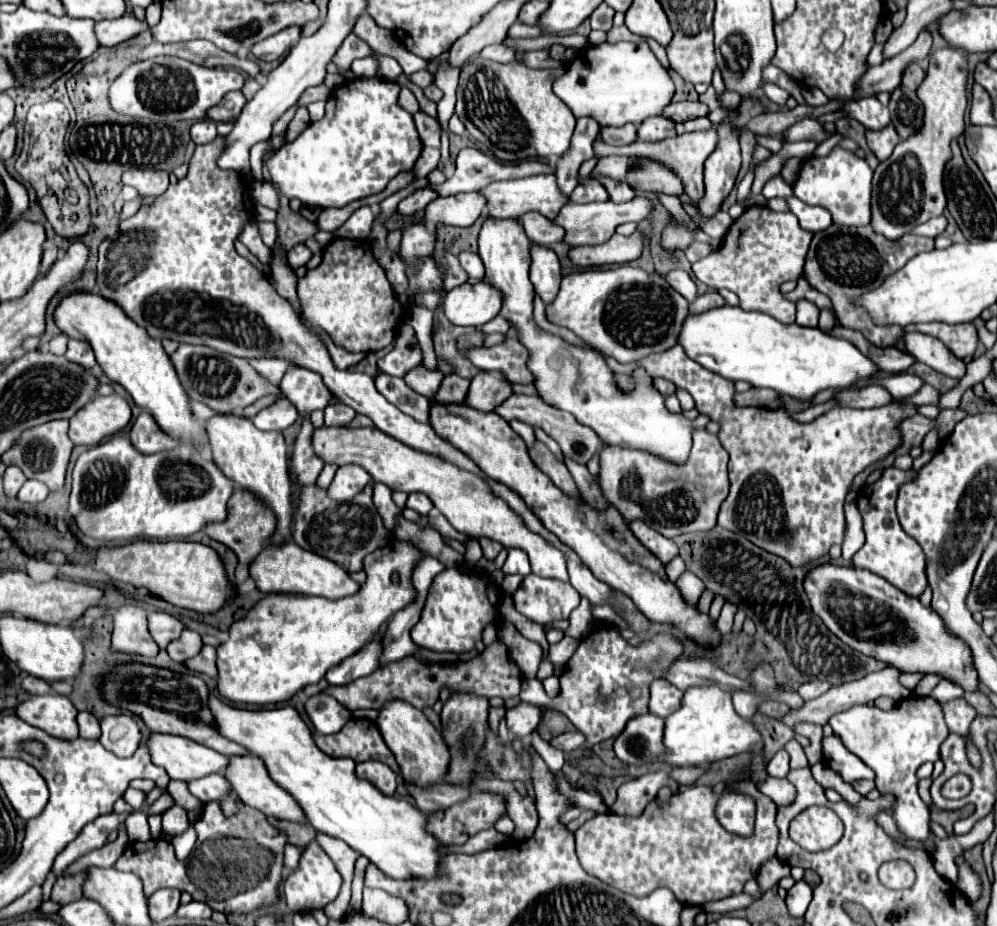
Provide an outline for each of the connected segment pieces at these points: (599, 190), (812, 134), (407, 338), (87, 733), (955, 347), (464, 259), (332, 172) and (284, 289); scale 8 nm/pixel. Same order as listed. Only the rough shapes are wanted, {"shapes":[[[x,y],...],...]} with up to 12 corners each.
{"shapes":[[[599,181],[581,183],[571,203],[605,201],[609,195]],[[801,119],[781,133],[783,141],[825,141],[815,119]],[[407,325],[395,347],[377,361],[379,369],[403,377],[421,363],[415,331]],[[81,711],[77,715],[79,737],[99,739],[99,719]],[[917,323],[905,331],[937,337],[959,359],[973,357],[977,329]],[[463,251],[459,263],[473,281],[483,279],[479,255]],[[397,83],[335,87],[265,161],[275,191],[343,207],[423,145]],[[279,259],[271,261],[275,289],[295,311],[297,275]]]}

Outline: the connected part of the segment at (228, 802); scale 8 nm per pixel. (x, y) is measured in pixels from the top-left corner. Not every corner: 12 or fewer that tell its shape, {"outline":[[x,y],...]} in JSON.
{"outline":[[225,775],[191,781],[189,791],[203,803],[217,801],[227,817],[239,811],[241,799]]}

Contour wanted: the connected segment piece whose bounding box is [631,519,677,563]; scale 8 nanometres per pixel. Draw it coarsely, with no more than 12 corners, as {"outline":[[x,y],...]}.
{"outline":[[641,519],[631,523],[637,539],[663,563],[677,555],[677,545]]}

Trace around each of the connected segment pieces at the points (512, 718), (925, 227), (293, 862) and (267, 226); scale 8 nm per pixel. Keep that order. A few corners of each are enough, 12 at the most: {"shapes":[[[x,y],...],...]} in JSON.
{"shapes":[[[517,703],[507,709],[507,727],[527,737],[541,721],[541,707]],[[935,217],[915,227],[913,235],[931,237],[945,231],[947,219]],[[285,847],[285,869],[293,871],[299,863],[301,849]],[[259,223],[263,243],[273,247],[277,239],[275,223]]]}

